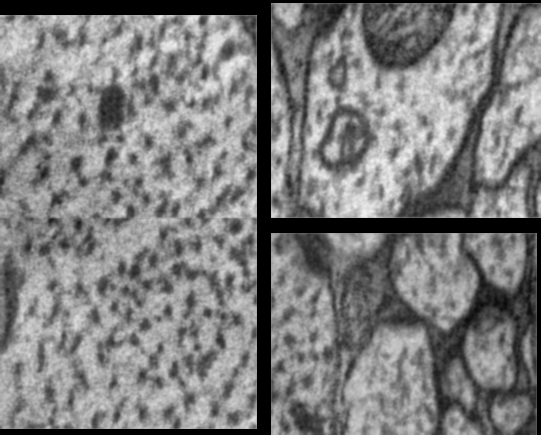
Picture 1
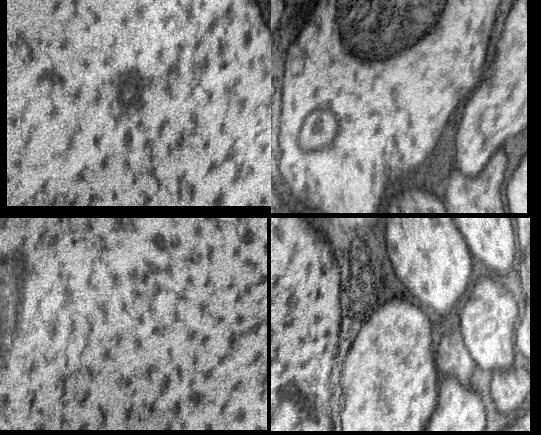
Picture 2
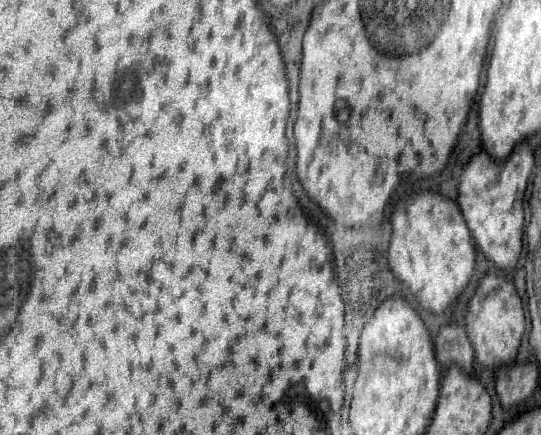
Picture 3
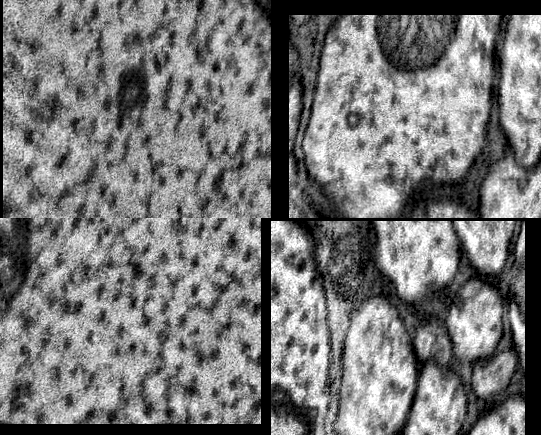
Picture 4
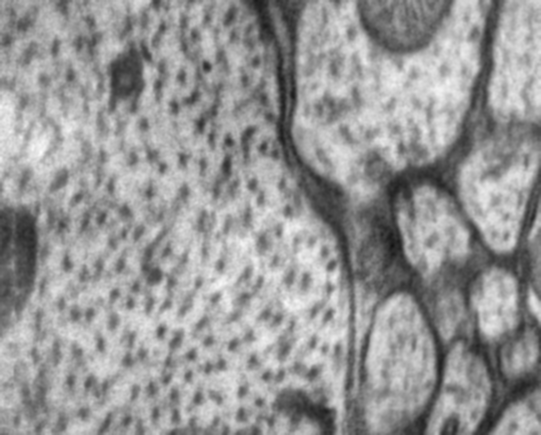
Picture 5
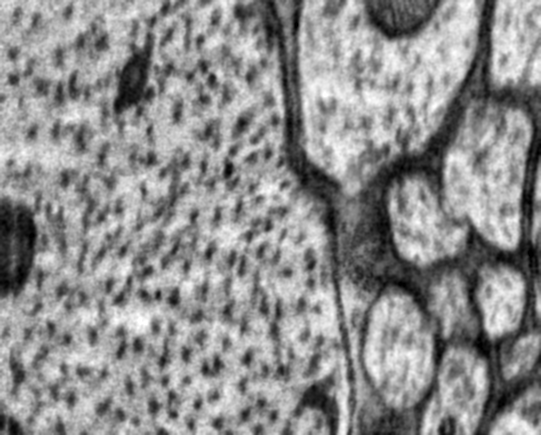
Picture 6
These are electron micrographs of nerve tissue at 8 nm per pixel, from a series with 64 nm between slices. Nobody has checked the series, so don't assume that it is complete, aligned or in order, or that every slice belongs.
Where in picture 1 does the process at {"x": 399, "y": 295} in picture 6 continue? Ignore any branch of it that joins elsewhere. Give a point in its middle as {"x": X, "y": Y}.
{"x": 392, "y": 395}

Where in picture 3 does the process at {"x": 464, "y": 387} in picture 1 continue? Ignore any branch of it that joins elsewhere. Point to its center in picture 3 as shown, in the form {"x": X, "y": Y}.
{"x": 453, "y": 347}

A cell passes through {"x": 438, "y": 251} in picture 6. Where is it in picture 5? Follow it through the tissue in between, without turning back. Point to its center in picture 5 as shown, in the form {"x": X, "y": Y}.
{"x": 432, "y": 233}

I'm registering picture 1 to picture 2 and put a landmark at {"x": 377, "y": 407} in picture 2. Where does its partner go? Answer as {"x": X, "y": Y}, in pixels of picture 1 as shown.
{"x": 380, "y": 428}

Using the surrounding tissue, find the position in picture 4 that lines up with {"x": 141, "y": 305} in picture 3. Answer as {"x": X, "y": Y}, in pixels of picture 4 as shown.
{"x": 130, "y": 297}

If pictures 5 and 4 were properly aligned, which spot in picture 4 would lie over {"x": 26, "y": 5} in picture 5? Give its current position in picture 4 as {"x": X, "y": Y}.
{"x": 32, "y": 20}

